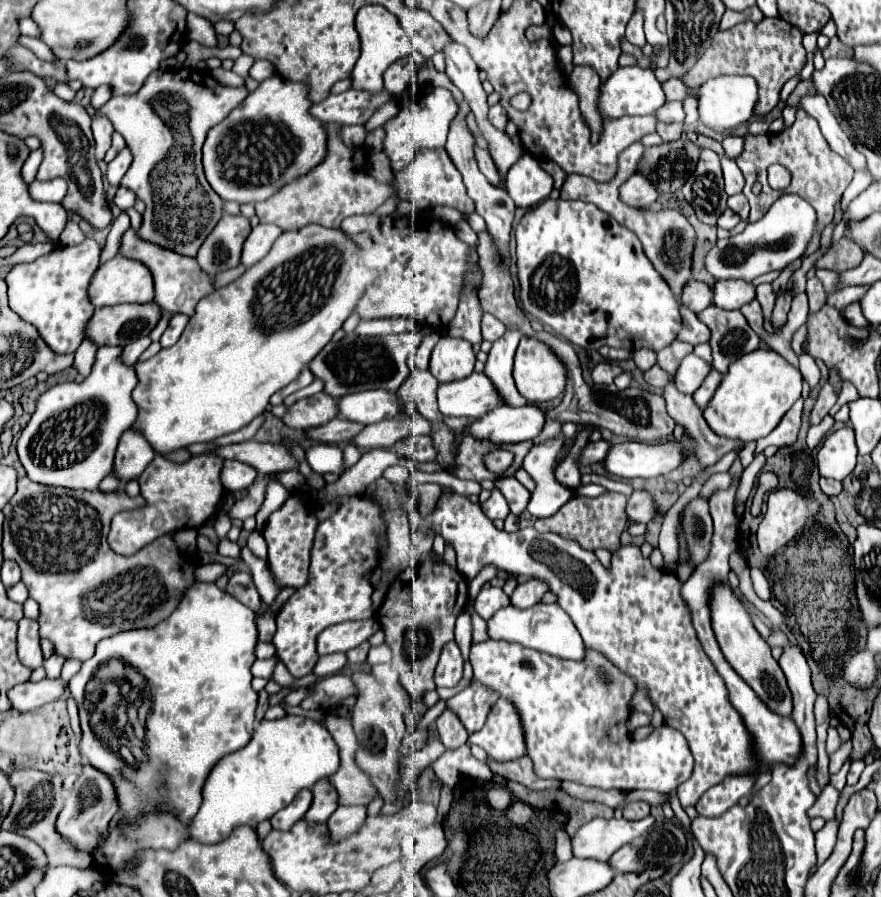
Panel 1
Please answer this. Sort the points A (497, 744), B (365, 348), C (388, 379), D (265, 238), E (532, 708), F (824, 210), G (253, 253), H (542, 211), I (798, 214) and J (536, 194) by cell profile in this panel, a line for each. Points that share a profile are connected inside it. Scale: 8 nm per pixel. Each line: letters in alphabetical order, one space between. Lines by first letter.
A
B C
D G
E
F
H
I
J

